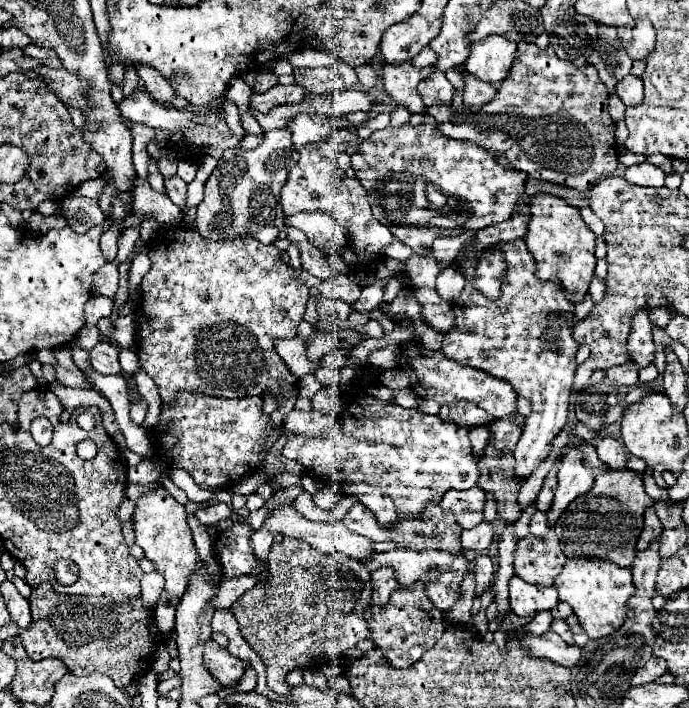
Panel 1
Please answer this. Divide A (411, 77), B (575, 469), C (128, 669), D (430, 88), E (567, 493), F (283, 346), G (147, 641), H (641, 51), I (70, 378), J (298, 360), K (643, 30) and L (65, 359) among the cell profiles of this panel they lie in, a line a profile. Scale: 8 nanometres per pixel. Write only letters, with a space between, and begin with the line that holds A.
A
B E
C G
D
F J
H K
I L

